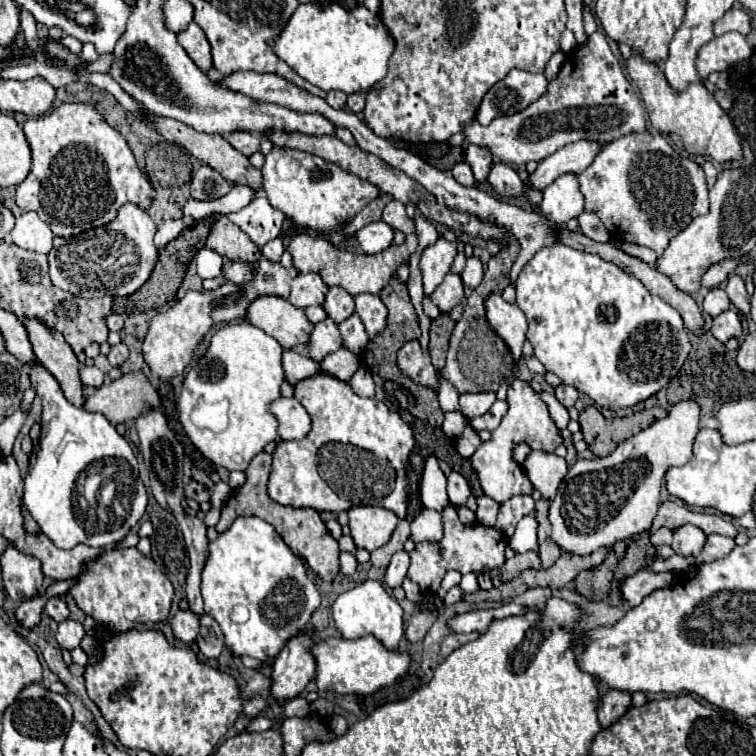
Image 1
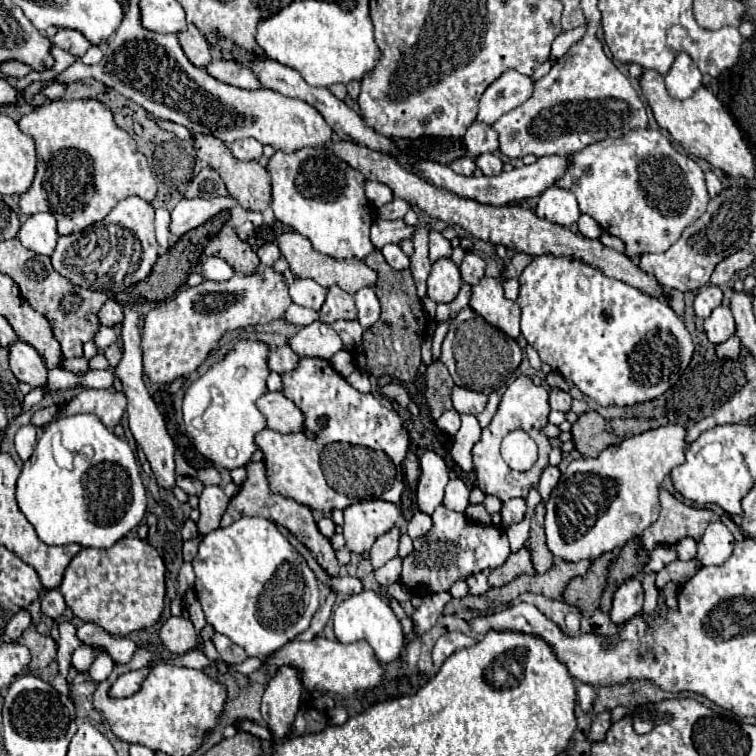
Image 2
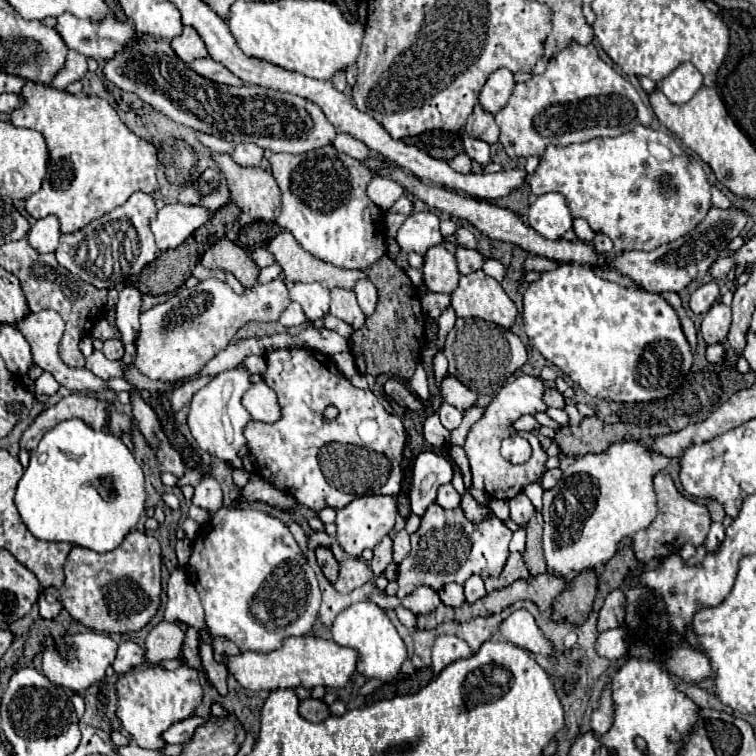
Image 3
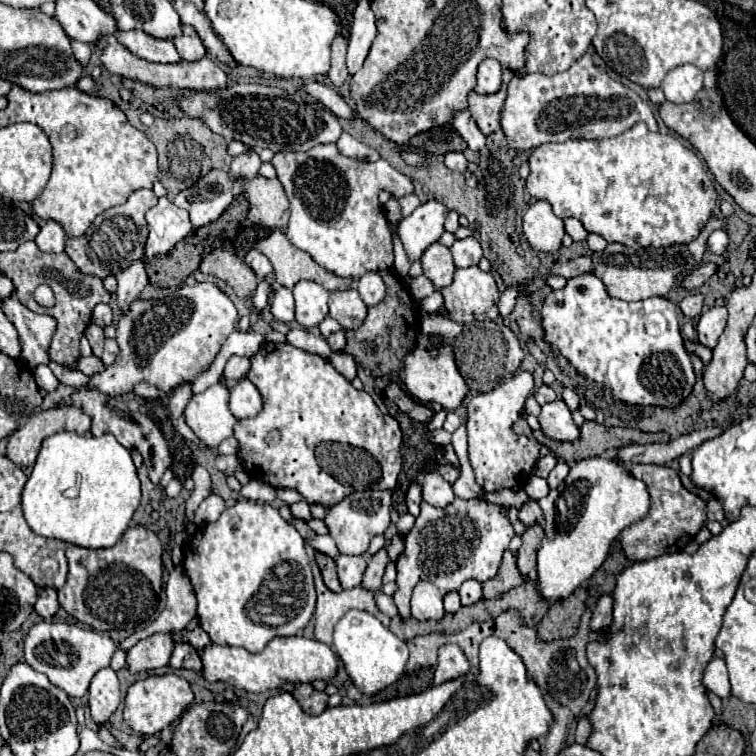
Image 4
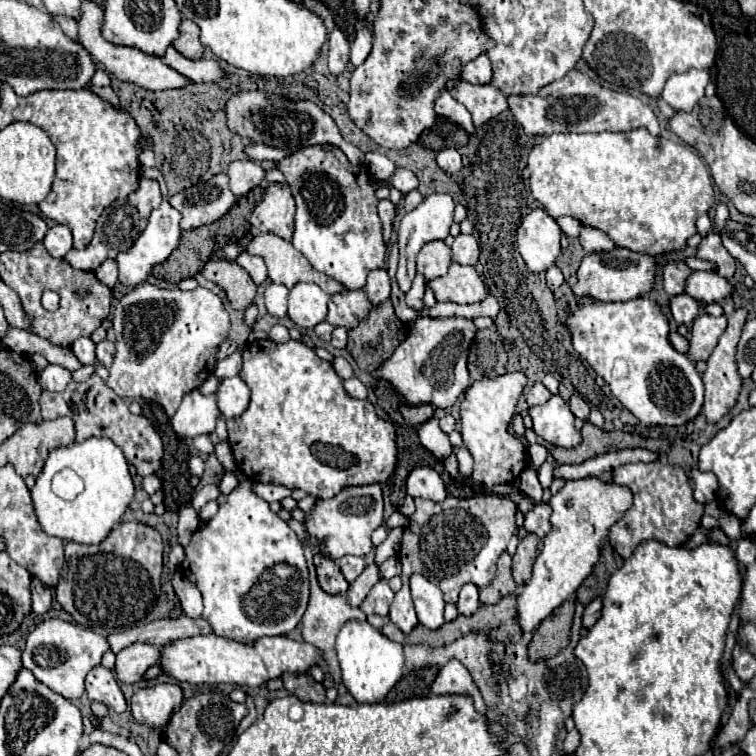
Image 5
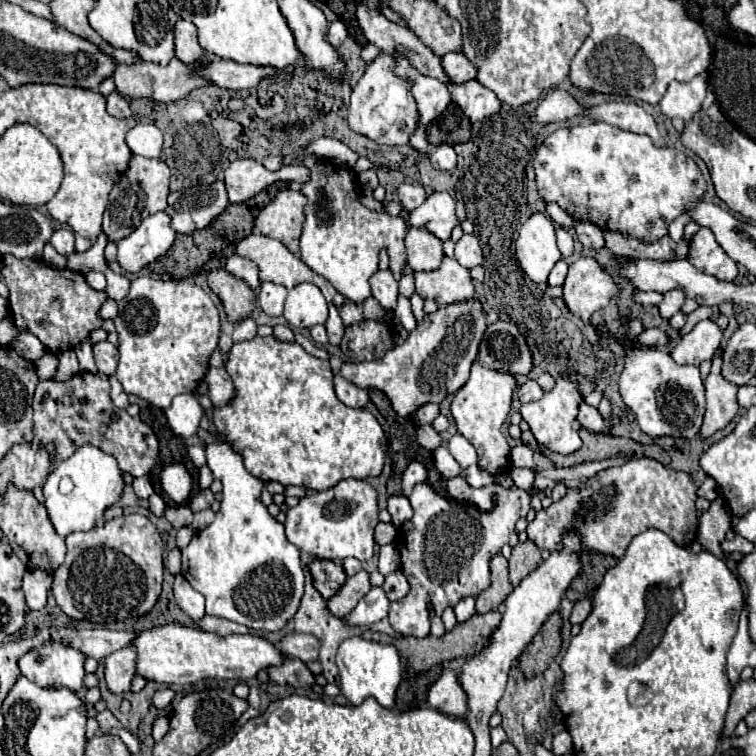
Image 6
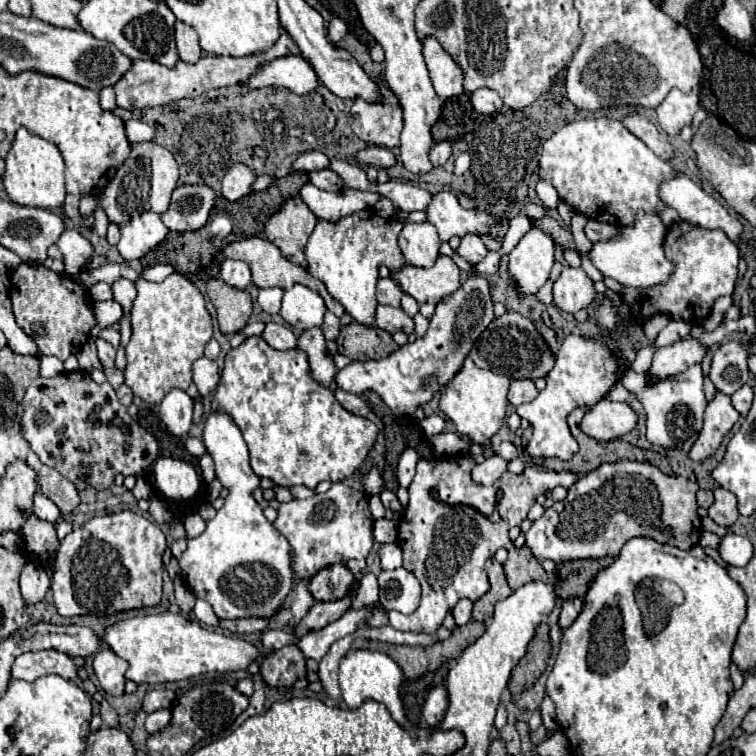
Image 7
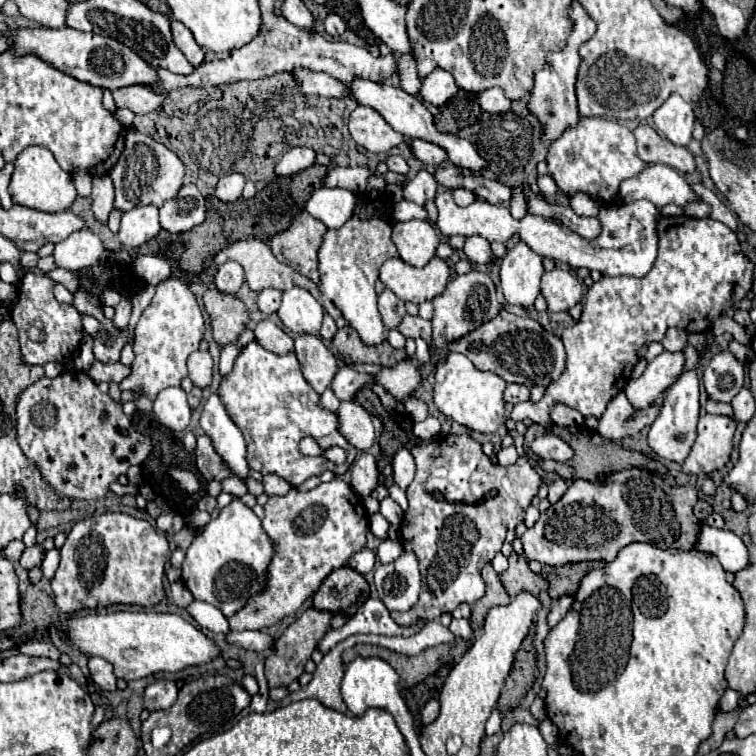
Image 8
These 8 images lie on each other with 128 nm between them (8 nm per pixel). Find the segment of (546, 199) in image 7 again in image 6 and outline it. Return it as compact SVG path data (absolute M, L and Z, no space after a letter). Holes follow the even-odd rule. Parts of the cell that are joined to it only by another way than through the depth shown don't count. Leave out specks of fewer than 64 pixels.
M546 202L546 212L548 212L548 216L550 216L554 222L558 222L558 224L562 224L562 226L566 226L566 228L574 226L574 218L570 218L570 214L566 214L556 202Z

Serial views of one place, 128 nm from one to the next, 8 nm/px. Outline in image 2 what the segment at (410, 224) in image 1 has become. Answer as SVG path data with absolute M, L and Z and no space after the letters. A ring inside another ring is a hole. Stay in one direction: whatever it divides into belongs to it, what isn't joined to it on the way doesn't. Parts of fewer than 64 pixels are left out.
M394 198L392 202L384 204L384 206L378 210L378 216L384 218L384 220L398 220L398 218L402 218L402 216L408 212L408 208L410 208L410 204L408 204L406 200ZM420 230L414 234L414 256L412 260L412 276L418 288L418 296L424 298L426 296L426 278L430 274L430 258L428 258L428 234L426 230Z

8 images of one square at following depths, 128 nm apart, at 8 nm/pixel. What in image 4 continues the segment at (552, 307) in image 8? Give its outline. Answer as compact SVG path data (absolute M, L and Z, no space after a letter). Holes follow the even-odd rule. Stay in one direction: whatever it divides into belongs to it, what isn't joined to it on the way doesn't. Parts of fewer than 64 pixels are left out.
M710 218L700 236L690 242L690 244L680 244L680 246L668 246L668 248L628 248L622 244L608 244L602 252L592 254L592 264L594 264L594 274L604 282L604 288L608 296L618 298L618 300L644 300L652 296L666 296L668 290L674 286L676 278L680 274L686 274L698 266L702 260L702 254L706 250L706 238L714 228L722 228L724 220Z

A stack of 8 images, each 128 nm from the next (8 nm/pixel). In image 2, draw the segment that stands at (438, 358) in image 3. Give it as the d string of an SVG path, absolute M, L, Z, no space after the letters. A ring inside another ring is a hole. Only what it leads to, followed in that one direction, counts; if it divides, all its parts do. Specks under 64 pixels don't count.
M450 408L450 410L446 410L446 412L440 416L440 420L438 420L436 424L438 424L438 428L440 428L442 432L454 436L454 434L458 432L458 428L460 428L460 414L458 414L454 408Z

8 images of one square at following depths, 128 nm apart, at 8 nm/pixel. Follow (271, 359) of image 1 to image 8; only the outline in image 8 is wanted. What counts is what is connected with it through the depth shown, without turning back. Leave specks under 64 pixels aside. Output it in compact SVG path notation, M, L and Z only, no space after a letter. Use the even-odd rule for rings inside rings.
M180 386L160 390L154 398L154 414L166 428L186 430L190 424L190 406L186 402L186 392Z

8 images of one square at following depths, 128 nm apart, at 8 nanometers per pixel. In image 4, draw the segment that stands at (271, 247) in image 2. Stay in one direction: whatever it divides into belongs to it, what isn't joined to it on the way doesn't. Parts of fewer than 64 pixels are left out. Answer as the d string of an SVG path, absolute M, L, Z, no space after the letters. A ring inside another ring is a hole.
M250 250L250 252L246 254L244 262L254 270L254 274L256 274L258 278L266 278L266 276L272 274L272 264L270 264L270 260L268 260L264 254L260 254L258 250Z

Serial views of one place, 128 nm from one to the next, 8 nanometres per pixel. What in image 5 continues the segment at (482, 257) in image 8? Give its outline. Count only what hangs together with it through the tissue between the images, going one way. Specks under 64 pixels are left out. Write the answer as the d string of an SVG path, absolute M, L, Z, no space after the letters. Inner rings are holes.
M460 234L452 244L452 260L458 264L476 266L478 254L480 254L480 248L478 248L478 242L474 236Z

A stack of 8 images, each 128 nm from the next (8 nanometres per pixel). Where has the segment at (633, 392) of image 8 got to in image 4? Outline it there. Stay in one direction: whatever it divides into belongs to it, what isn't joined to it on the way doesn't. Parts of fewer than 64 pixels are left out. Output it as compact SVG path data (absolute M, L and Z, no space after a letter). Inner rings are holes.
M718 306L718 308L710 308L706 312L700 314L698 318L698 324L696 324L696 334L698 334L698 342L702 346L708 346L708 348L714 348L724 326L726 326L726 320L728 320L728 312L724 306Z

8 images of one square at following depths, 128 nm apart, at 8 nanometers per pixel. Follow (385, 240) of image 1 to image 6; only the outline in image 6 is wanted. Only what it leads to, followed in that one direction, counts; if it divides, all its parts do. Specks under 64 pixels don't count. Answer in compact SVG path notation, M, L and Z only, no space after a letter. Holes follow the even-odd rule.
M434 192L422 206L410 212L410 226L424 226L440 240L448 240L454 226L460 224L456 216L456 202L448 192ZM406 266L404 274L406 274L406 276L398 282L398 284L400 284L400 294L406 296L406 298L410 298L410 296L414 294L414 280L412 280L412 276L410 276L410 274L412 274L412 268Z

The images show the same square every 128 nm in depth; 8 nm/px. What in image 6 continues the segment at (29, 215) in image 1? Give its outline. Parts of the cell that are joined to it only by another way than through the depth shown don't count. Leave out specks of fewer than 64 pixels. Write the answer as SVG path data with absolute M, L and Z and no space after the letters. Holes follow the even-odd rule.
M60 228L52 234L50 244L56 248L58 254L72 254L74 252L74 232L70 228Z

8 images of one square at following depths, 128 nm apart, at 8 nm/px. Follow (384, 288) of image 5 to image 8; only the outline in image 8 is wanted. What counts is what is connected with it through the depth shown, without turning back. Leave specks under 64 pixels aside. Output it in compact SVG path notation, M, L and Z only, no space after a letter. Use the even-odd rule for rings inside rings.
M384 290L380 294L380 298L378 298L378 310L380 310L384 326L388 330L398 330L398 324L406 316L404 302L394 292L390 292L390 290Z

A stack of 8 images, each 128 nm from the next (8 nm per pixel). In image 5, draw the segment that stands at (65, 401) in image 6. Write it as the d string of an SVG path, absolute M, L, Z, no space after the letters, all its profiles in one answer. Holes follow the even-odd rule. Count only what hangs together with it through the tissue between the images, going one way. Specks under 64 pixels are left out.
M92 374L86 382L72 380L64 392L42 390L38 404L42 420L56 420L60 416L72 418L76 428L74 442L84 442L90 436L110 438L124 452L126 462L136 466L140 476L148 476L158 470L162 460L162 438L156 434L154 426L144 416L134 416L128 410L128 404L120 396L116 396L114 390L110 390L100 376Z

